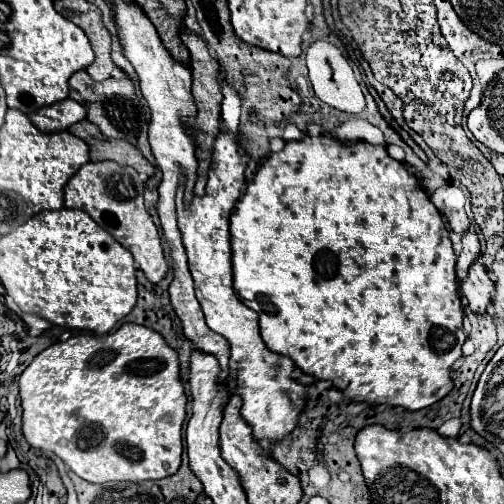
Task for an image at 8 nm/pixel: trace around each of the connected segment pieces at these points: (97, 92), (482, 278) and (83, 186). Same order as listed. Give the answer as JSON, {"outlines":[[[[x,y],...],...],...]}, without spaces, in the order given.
{"outlines":[[[[79,70],[69,78],[69,98],[77,100],[81,106],[87,108],[87,118],[97,124],[107,138],[123,138],[135,144],[137,136],[149,122],[149,108],[145,100],[135,94],[135,86],[129,78],[109,78],[105,82],[95,82],[87,74],[87,70]]],[[[479,260],[473,262],[467,278],[461,282],[461,292],[469,300],[469,308],[475,314],[485,314],[487,306],[491,304],[493,290],[495,290],[495,284],[487,276],[485,266]]],[[[109,160],[87,162],[65,186],[65,208],[87,212],[103,230],[107,230],[133,254],[137,266],[145,272],[147,280],[157,284],[167,274],[167,260],[159,230],[143,206],[143,186],[143,178],[131,166],[119,166]]]]}

